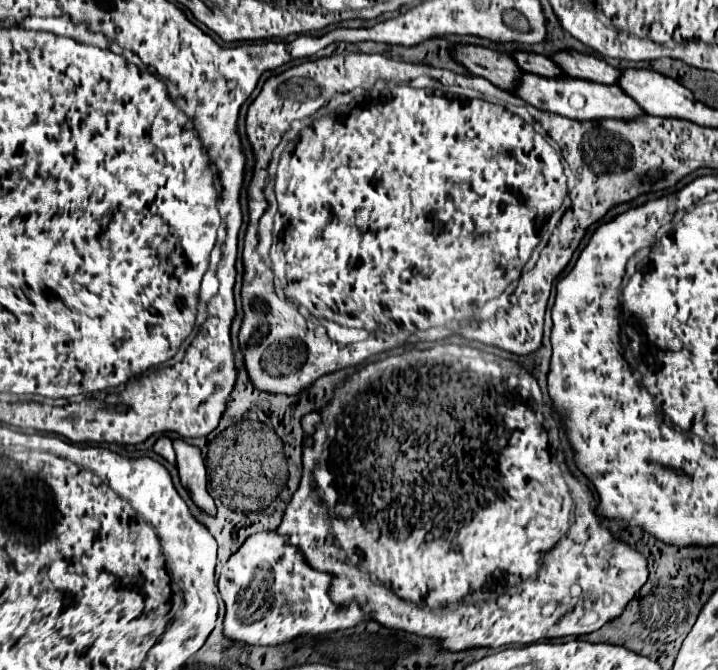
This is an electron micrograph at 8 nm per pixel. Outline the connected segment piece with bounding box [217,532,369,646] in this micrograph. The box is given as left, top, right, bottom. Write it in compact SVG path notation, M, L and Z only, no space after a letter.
M277 532L249 536L245 544L227 560L217 580L221 598L227 604L223 622L225 636L253 646L273 646L289 642L299 634L315 636L345 630L369 620L357 604L351 604L345 610L333 606L327 598L331 580L331 574L313 570L305 562L303 554L287 544L285 536L279 536Z

